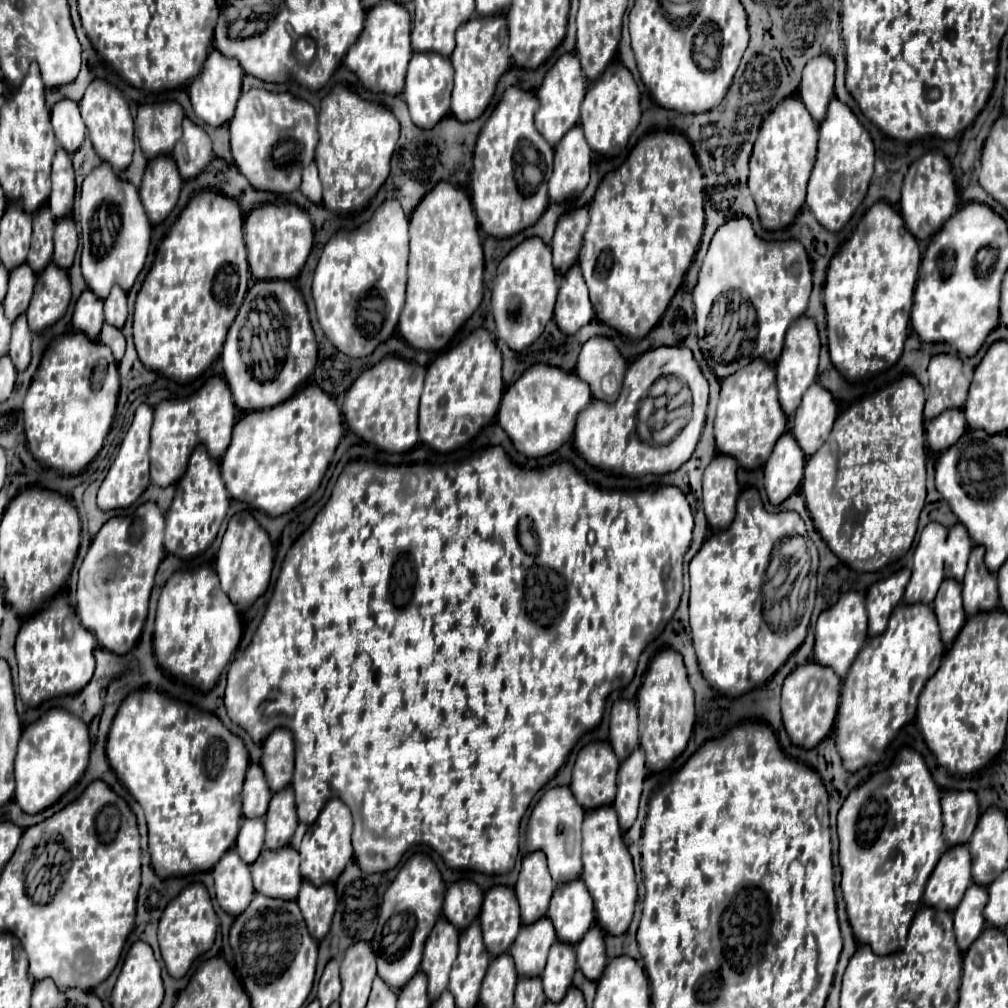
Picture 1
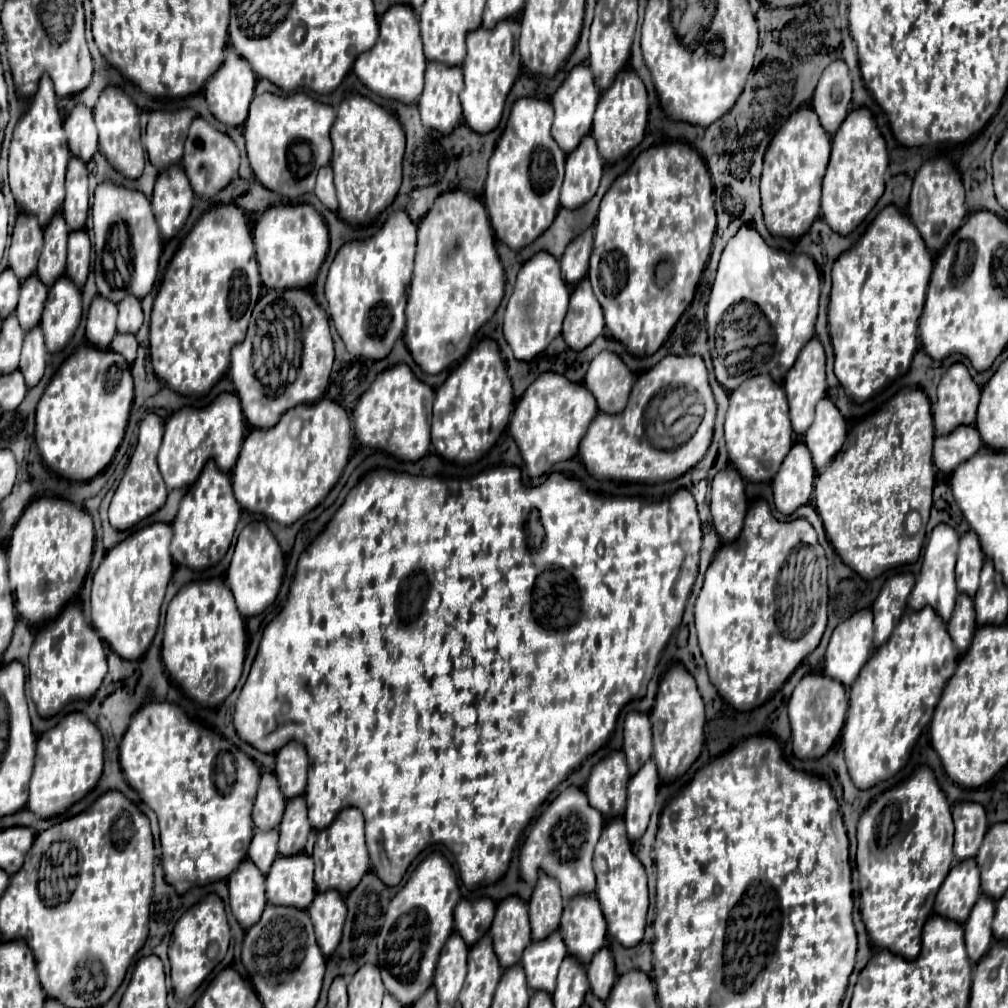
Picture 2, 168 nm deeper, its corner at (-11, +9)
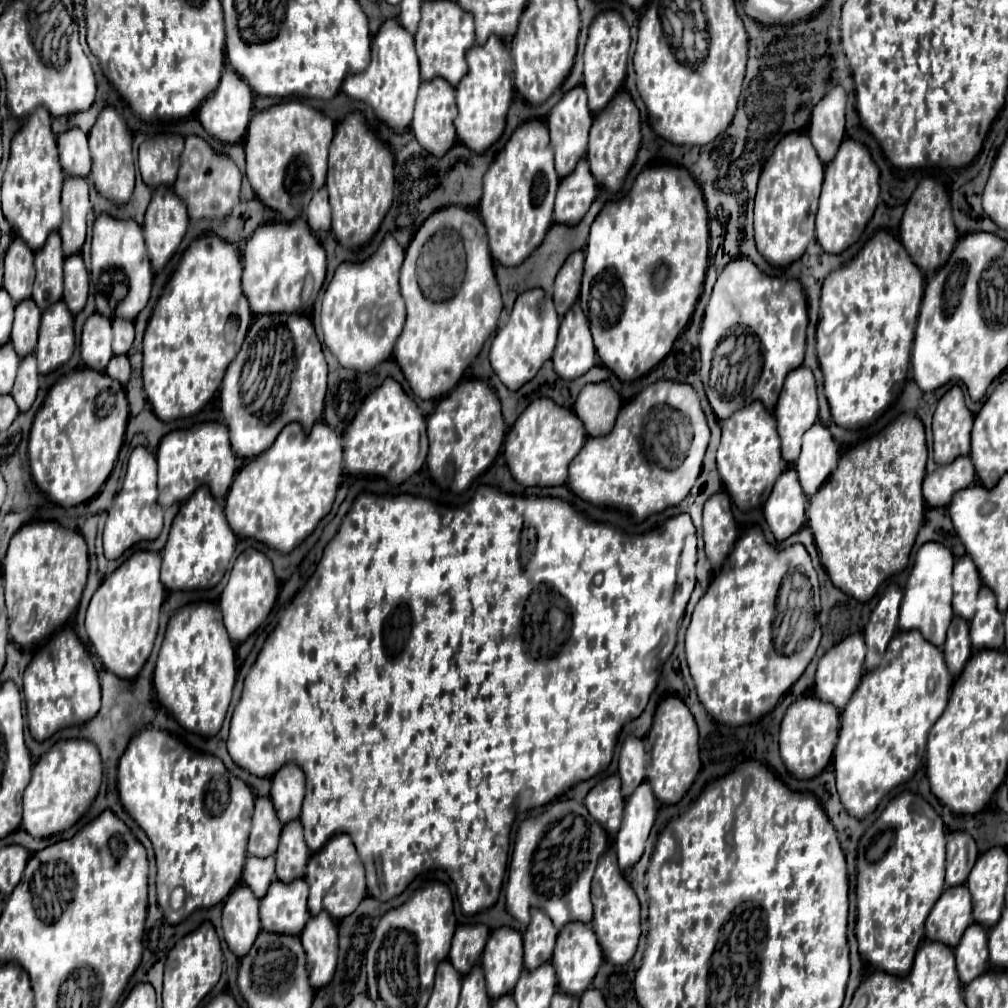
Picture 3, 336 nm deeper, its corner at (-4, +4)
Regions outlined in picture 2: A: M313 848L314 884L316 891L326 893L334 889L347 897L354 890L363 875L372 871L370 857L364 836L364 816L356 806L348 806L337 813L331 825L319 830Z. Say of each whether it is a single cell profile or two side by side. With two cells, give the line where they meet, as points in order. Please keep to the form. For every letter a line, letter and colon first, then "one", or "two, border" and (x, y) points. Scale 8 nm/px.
A: one

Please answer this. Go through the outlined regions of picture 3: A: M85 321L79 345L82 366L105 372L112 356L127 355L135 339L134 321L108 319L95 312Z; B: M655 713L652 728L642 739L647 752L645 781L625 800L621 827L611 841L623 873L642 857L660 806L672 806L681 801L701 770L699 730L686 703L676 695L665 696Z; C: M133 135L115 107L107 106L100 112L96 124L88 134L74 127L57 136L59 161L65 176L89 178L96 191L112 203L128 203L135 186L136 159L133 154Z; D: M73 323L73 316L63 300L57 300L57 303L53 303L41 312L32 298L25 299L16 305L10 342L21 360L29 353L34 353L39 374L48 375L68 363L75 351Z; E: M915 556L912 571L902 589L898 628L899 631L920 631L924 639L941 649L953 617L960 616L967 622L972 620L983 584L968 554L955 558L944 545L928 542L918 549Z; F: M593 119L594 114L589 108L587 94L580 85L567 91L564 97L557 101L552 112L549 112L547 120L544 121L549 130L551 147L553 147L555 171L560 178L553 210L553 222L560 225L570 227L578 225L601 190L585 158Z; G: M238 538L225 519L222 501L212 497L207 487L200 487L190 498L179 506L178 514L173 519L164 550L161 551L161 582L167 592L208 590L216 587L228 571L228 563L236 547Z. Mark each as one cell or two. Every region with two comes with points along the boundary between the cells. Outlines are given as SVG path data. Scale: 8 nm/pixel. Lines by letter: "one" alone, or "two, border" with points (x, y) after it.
A: two, border (112, 320), (110, 348), (114, 355)
B: two, border (645, 781), (651, 787), (651, 791), (660, 805)
C: two, border (87, 134), (90, 153), (89, 177)
D: two, border (43, 312), (40, 316), (34, 352)
E: two, border (955, 558), (952, 568), (951, 599), (952, 612), (955, 615)
F: two, border (584, 158), (575, 165), (570, 174), (560, 180)
G: one

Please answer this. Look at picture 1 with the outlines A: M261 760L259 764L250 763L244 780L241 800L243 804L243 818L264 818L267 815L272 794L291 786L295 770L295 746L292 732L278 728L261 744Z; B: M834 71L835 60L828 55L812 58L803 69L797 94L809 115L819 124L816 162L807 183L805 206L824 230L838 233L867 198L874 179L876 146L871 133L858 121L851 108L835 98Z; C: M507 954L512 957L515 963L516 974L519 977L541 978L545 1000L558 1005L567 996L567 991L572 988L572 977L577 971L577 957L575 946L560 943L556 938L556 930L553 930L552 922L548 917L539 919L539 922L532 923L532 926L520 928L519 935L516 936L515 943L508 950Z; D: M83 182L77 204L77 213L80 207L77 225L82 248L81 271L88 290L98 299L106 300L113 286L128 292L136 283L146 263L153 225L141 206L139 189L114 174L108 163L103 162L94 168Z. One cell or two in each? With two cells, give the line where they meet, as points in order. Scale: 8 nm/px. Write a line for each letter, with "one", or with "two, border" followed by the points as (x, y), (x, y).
A: two, border (259, 763), (268, 788), (273, 793)
B: two, border (834, 98), (827, 105), (827, 111), (823, 120), (818, 123)
C: two, border (556, 941), (549, 949), (545, 966), (540, 975), (541, 977)
D: one

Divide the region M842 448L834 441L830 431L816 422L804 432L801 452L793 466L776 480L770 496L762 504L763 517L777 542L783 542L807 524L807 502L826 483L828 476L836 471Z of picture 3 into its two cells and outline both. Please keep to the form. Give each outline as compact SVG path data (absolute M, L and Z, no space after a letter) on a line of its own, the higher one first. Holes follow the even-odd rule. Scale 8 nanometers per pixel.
M816 422L804 432L800 455L792 467L808 499L836 471L841 453L841 446L822 423Z
M786 469L762 504L763 517L777 542L787 540L807 524L807 502L796 471Z

